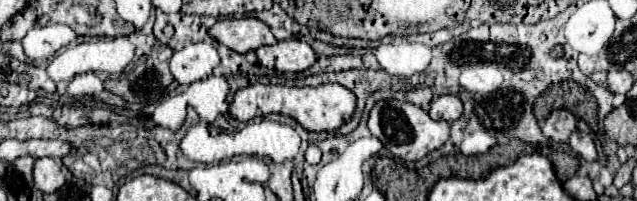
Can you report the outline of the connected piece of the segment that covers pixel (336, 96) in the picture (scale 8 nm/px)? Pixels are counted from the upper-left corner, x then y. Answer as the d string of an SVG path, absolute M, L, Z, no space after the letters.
M254 83L234 93L230 105L230 117L238 121L250 121L268 113L282 113L294 117L306 131L332 131L342 123L350 121L356 107L356 97L352 91L338 83L326 83L318 87L286 87L286 85L266 85Z

